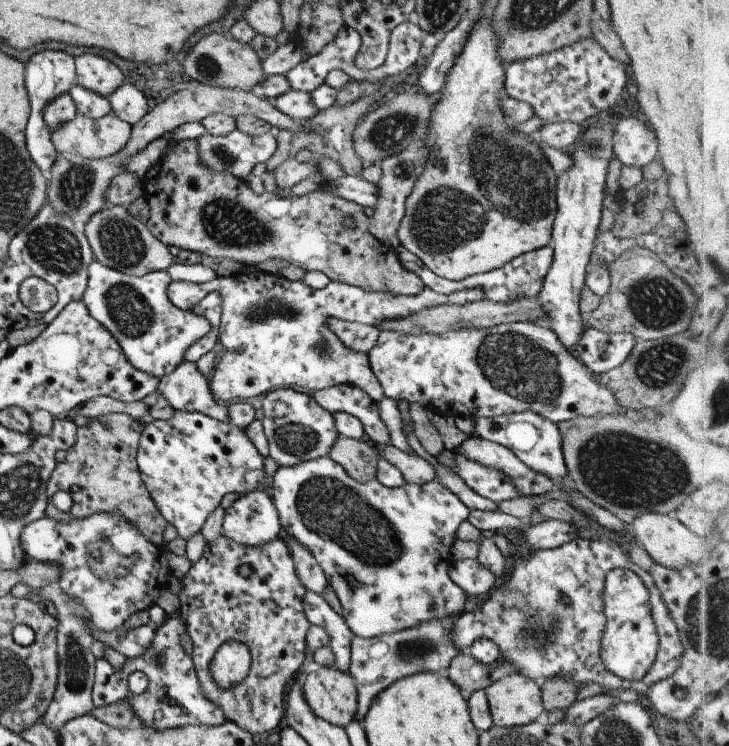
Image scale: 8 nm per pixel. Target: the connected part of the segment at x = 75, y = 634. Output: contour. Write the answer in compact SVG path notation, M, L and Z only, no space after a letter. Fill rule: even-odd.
M19 582L10 590L10 594L18 599L28 599L35 592L43 600L49 599L50 602L53 602L57 612L57 655L59 658L57 689L50 706L44 713L42 722L48 728L58 730L76 717L90 715L95 707L91 692L95 679L94 661L96 658L89 649L95 638L87 627L91 615L87 607L68 596L68 593L64 592L58 584L46 585L34 591L27 584Z

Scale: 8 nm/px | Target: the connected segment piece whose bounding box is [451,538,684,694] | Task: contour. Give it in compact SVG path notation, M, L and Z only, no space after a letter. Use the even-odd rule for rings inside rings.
M576 538L553 549L531 552L531 556L527 559L516 557L516 564L514 564L514 568L509 569L507 580L504 580L502 584L497 584L486 597L482 598L475 610L462 612L452 632L453 641L461 652L467 651L475 640L493 640L498 645L501 662L511 664L518 673L540 684L549 678L558 676L570 679L580 687L596 682L608 690L634 689L644 694L654 683L675 673L675 670L681 665L684 652L677 624L672 620L652 575L632 563L629 555L622 550L619 544L604 538L595 541ZM612 569L628 569L642 579L649 592L651 613L659 636L656 660L652 663L646 676L637 681L628 681L610 672L605 667L600 654L606 624L603 603L605 576Z

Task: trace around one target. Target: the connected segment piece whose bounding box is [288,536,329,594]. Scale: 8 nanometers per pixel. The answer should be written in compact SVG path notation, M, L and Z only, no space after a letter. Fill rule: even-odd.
M289 536L288 546L293 558L295 571L299 581L307 591L321 594L328 588L329 582L314 555L296 539Z

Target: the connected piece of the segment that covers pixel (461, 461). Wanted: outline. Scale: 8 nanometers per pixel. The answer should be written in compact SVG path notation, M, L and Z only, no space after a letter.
M455 449L455 464L452 470L466 482L466 484L480 496L498 503L502 500L510 500L521 495L518 494L512 481L496 469L482 466L476 461L468 460Z

